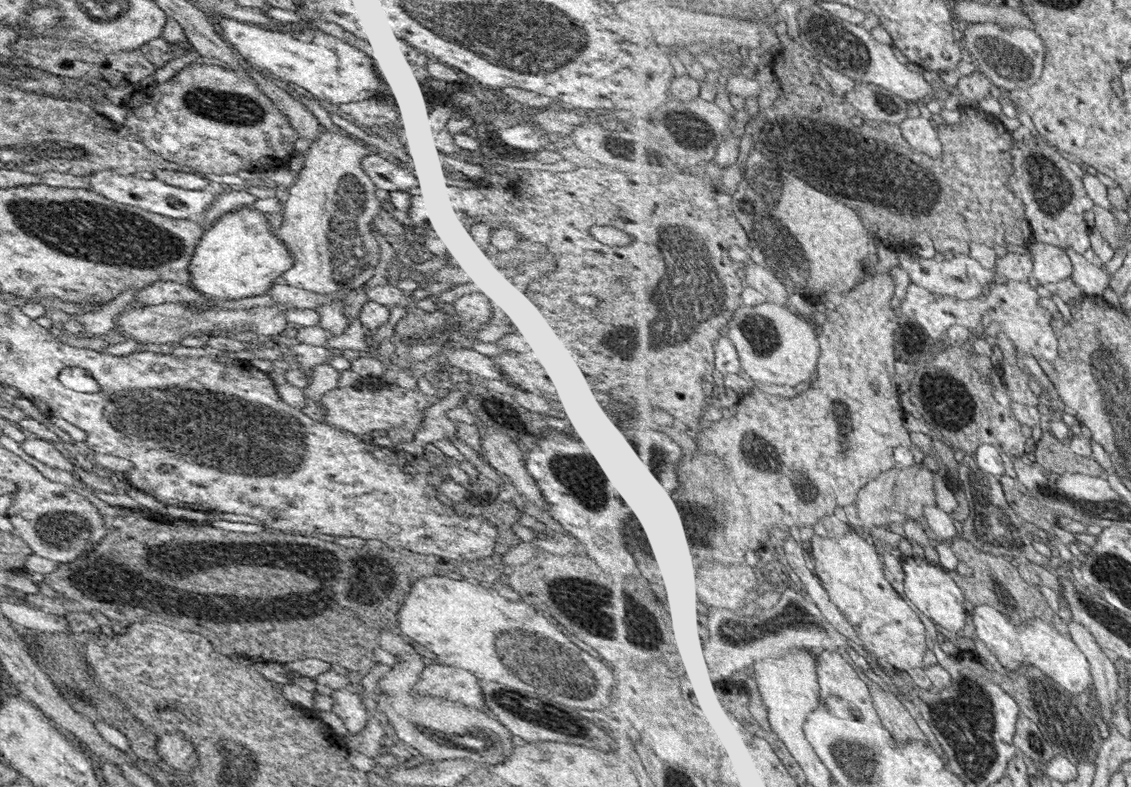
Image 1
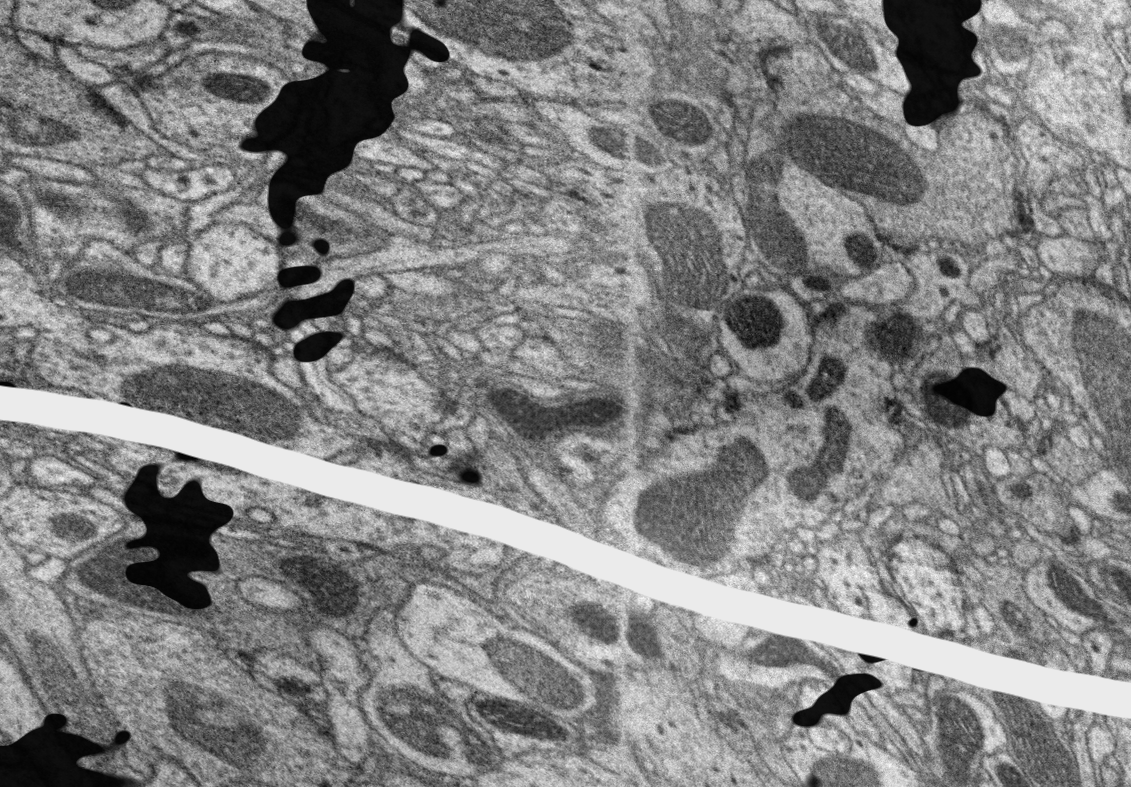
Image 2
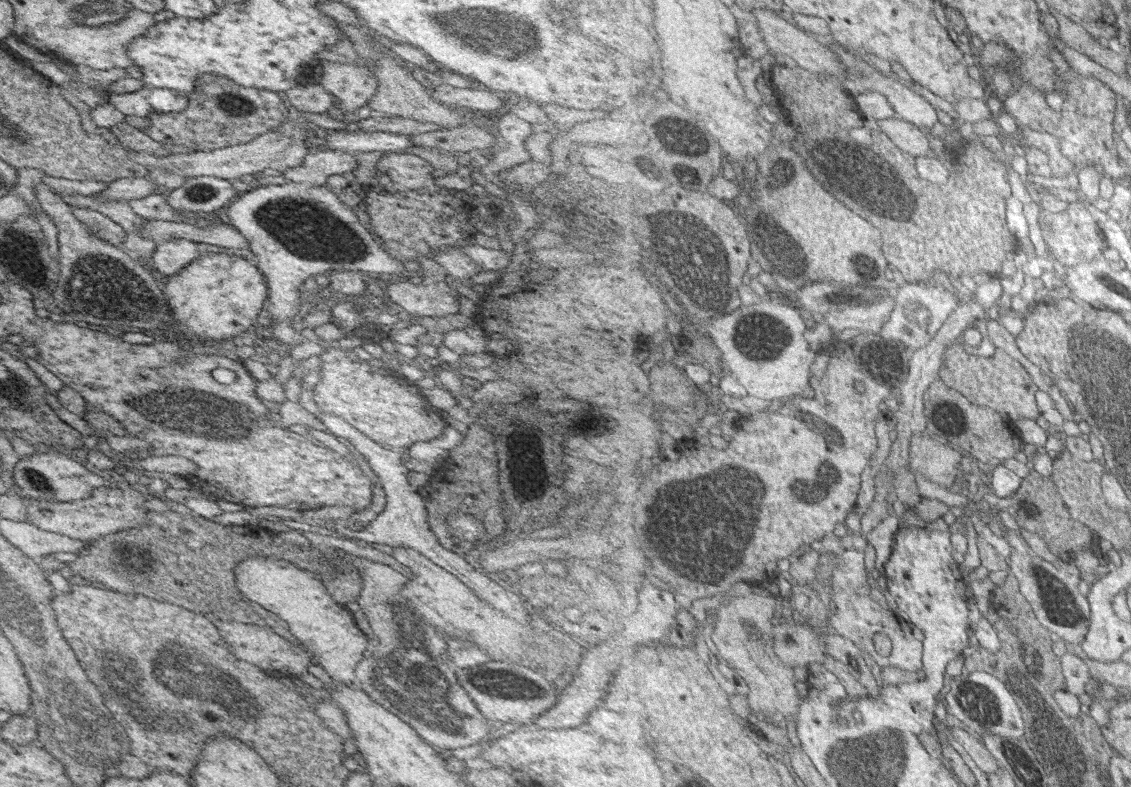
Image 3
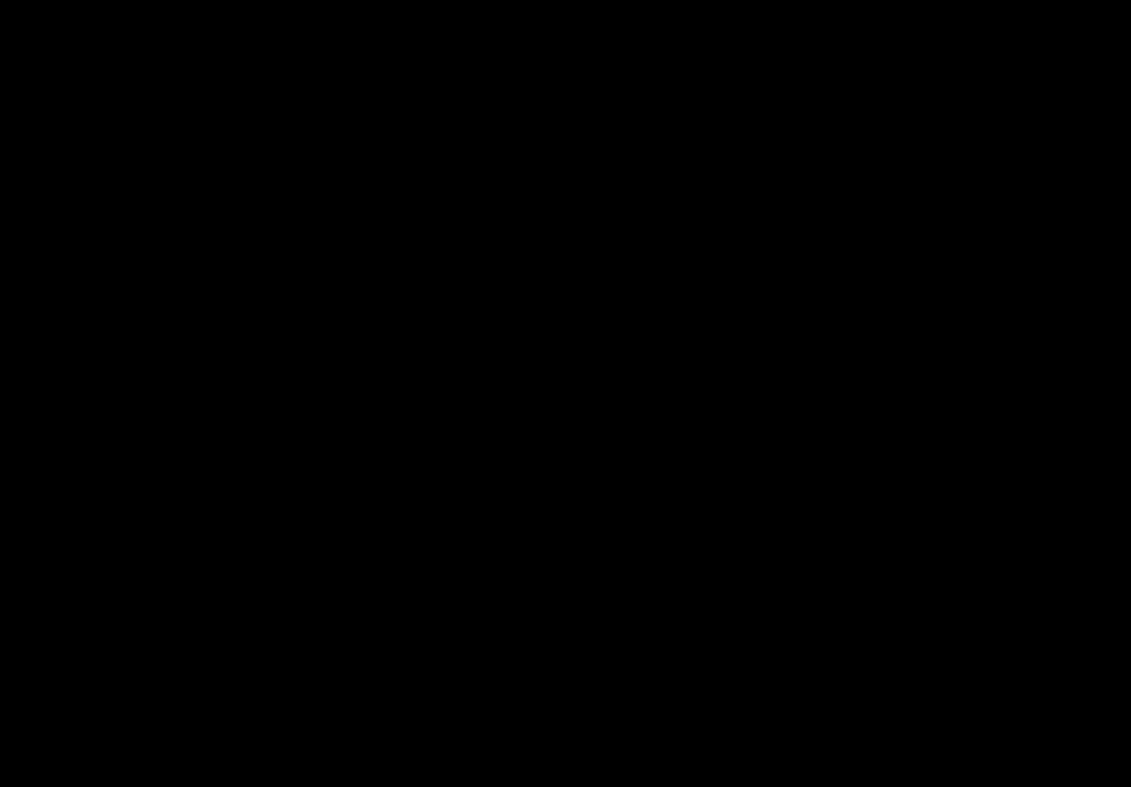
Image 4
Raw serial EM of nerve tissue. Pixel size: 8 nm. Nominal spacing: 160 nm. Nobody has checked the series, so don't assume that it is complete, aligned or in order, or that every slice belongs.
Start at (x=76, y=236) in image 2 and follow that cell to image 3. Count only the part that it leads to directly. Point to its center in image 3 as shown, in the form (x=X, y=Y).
(x=107, y=231)

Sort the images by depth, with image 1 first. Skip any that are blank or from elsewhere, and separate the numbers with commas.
1, 2, 3

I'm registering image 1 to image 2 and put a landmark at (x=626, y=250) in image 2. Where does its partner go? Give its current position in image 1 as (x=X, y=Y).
(x=636, y=259)

